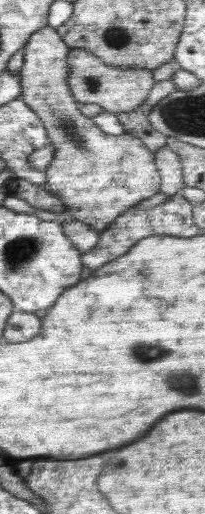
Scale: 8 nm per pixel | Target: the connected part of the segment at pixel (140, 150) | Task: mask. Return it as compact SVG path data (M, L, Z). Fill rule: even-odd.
M46 25L42 29L38 29L36 33L30 35L28 42L24 45L24 55L23 55L23 66L20 70L20 84L22 84L22 93L20 96L24 103L28 104L29 109L32 109L33 113L38 115L38 118L44 124L46 128L46 133L48 133L48 142L54 145L54 159L50 161L50 165L46 167L46 190L54 191L58 195L58 199L64 205L64 210L69 215L72 215L76 221L85 223L90 229L98 231L98 233L103 232L117 217L120 217L125 211L128 211L130 208L134 208L135 205L138 205L144 199L150 199L152 195L156 195L160 191L160 174L156 171L155 157L154 153L146 147L138 137L124 133L122 135L114 136L104 133L97 125L94 125L94 122L90 118L85 117L81 113L82 103L79 103L72 97L70 93L70 88L68 87L68 53L70 49L61 41L61 37L58 35L56 29Z

